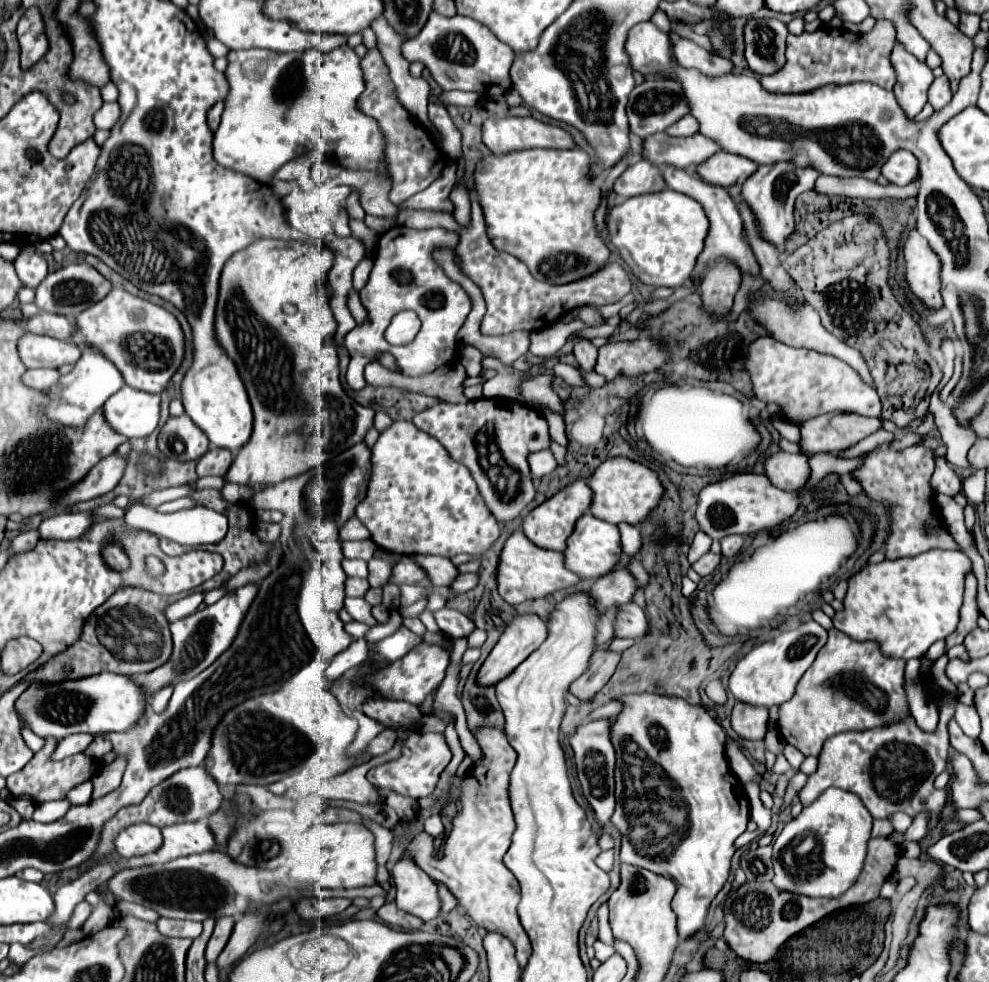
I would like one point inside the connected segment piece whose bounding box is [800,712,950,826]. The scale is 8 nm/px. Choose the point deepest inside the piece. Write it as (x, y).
(892, 768)

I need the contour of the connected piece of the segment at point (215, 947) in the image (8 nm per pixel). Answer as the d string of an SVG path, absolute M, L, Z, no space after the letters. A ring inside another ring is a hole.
M220 918L216 922L216 928L214 928L214 934L208 942L208 948L206 948L206 960L208 962L214 962L218 958L218 954L224 950L230 934L232 934L232 926L234 926L234 920L232 918Z

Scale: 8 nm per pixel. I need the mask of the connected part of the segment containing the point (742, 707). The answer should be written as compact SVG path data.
M736 702L732 708L732 728L740 738L762 740L768 728L768 710L762 706L750 706L746 702Z

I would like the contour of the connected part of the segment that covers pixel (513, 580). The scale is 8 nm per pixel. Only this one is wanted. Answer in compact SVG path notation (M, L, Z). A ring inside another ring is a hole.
M514 530L508 540L504 542L504 548L498 556L498 568L496 568L496 588L498 594L512 606L528 600L528 598L544 598L556 590L570 588L578 582L576 574L572 574L564 566L564 556L554 550L544 550L532 544L522 530Z

